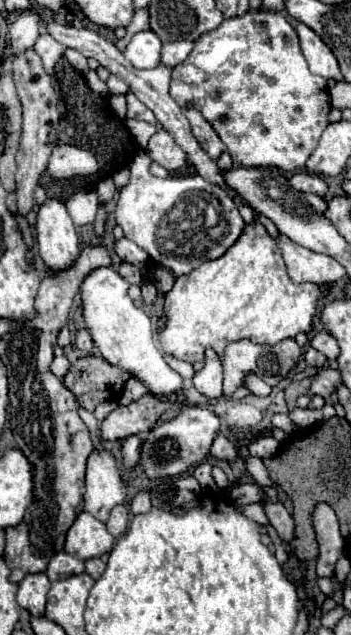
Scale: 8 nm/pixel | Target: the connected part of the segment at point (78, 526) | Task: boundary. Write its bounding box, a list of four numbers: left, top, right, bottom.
[64,512,114,560]

